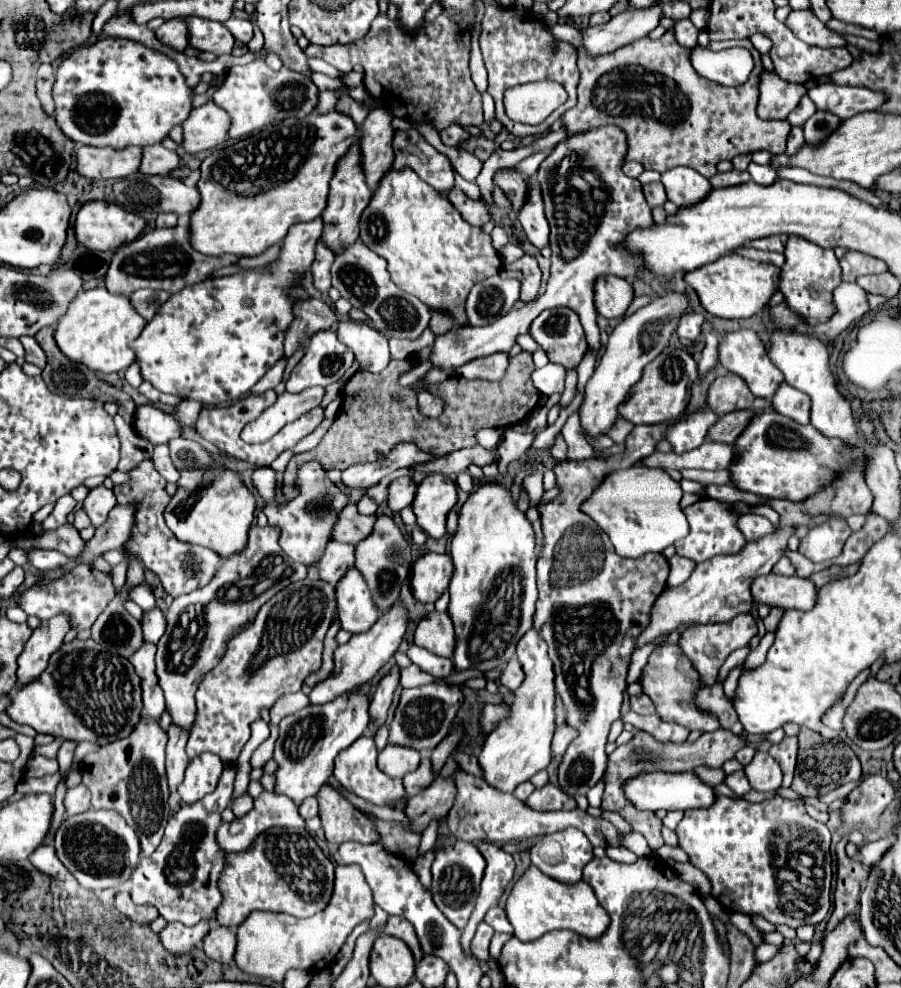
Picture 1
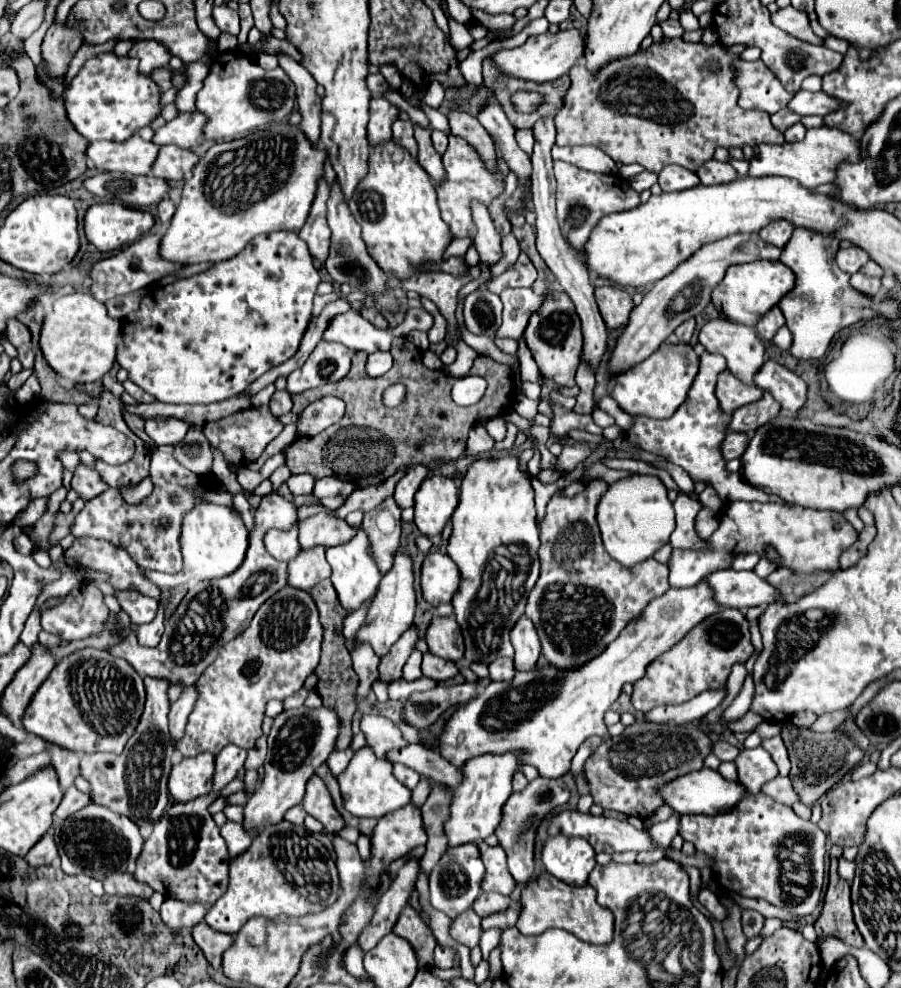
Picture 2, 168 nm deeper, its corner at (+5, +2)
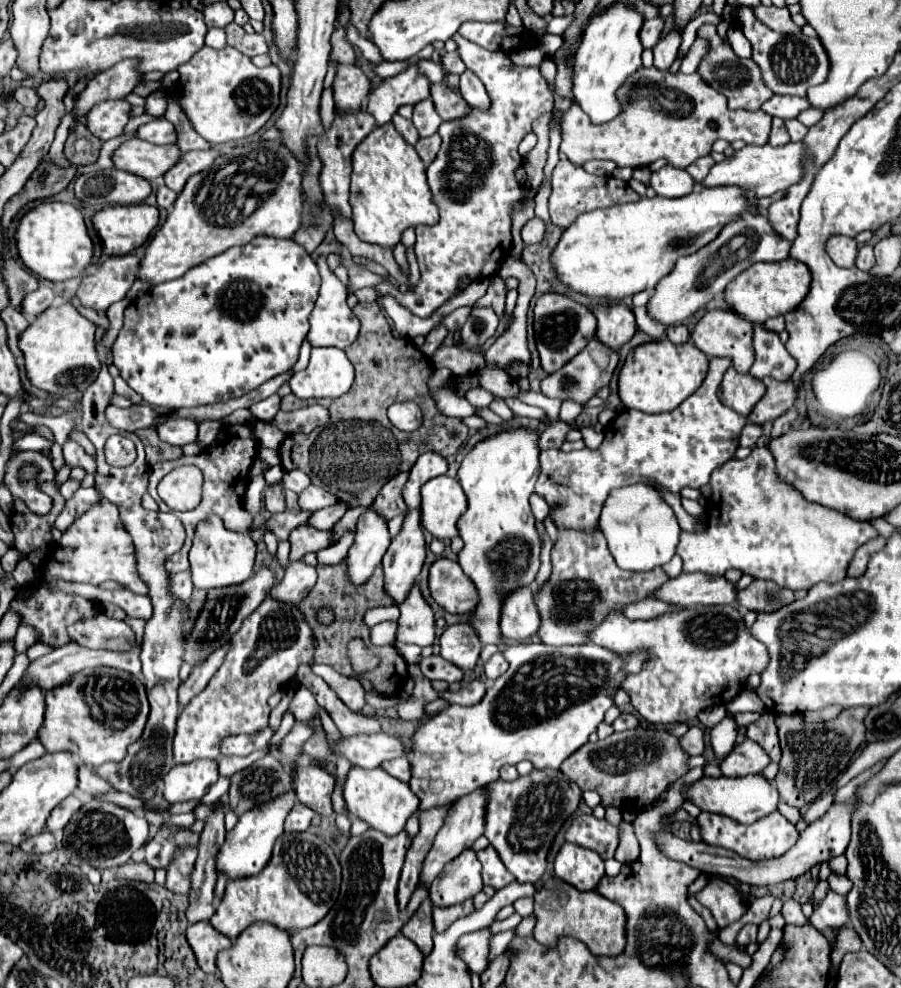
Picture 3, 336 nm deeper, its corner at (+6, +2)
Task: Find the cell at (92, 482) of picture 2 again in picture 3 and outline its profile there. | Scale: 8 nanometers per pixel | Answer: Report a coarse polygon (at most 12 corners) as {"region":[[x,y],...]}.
{"region":[[79,444],[63,446],[67,466],[95,472],[95,460]]}

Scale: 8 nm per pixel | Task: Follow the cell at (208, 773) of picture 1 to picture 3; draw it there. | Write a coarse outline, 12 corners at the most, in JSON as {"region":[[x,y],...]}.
{"region":[[217,762],[177,764],[163,778],[171,804],[199,800],[217,782]]}

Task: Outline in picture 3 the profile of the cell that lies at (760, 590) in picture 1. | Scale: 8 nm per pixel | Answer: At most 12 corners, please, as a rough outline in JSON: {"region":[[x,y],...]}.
{"region":[[705,572],[679,574],[659,600],[691,606],[737,604],[737,584]]}

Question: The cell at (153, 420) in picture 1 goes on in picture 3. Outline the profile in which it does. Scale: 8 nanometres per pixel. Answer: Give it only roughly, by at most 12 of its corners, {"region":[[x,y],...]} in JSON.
{"region":[[169,418],[157,426],[163,442],[185,446],[195,442],[197,424]]}

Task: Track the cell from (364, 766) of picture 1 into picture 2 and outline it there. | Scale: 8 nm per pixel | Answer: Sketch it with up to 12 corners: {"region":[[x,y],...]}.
{"region":[[368,746],[338,776],[350,814],[382,818],[410,804],[392,764]]}

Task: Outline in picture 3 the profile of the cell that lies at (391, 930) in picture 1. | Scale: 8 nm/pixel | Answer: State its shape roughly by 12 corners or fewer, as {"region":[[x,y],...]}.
{"region":[[421,902],[401,928],[425,956],[433,950],[433,906]]}

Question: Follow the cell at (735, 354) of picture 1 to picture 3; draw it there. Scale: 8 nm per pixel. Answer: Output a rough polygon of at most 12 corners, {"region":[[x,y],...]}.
{"region":[[711,310],[693,344],[707,356],[731,358],[739,374],[753,364],[753,324]]}

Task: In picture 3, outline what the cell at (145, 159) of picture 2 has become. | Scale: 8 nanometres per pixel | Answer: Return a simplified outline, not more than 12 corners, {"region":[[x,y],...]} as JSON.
{"region":[[139,138],[113,154],[117,170],[161,178],[181,156],[175,144]]}

